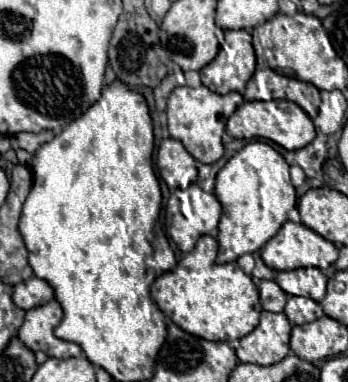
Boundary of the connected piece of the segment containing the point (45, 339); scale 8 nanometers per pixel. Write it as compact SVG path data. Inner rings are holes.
M50 300L38 308L26 312L24 324L18 330L18 338L34 352L44 350L52 358L82 356L82 348L74 342L66 342L54 336L54 328L62 320L62 308L56 300Z

